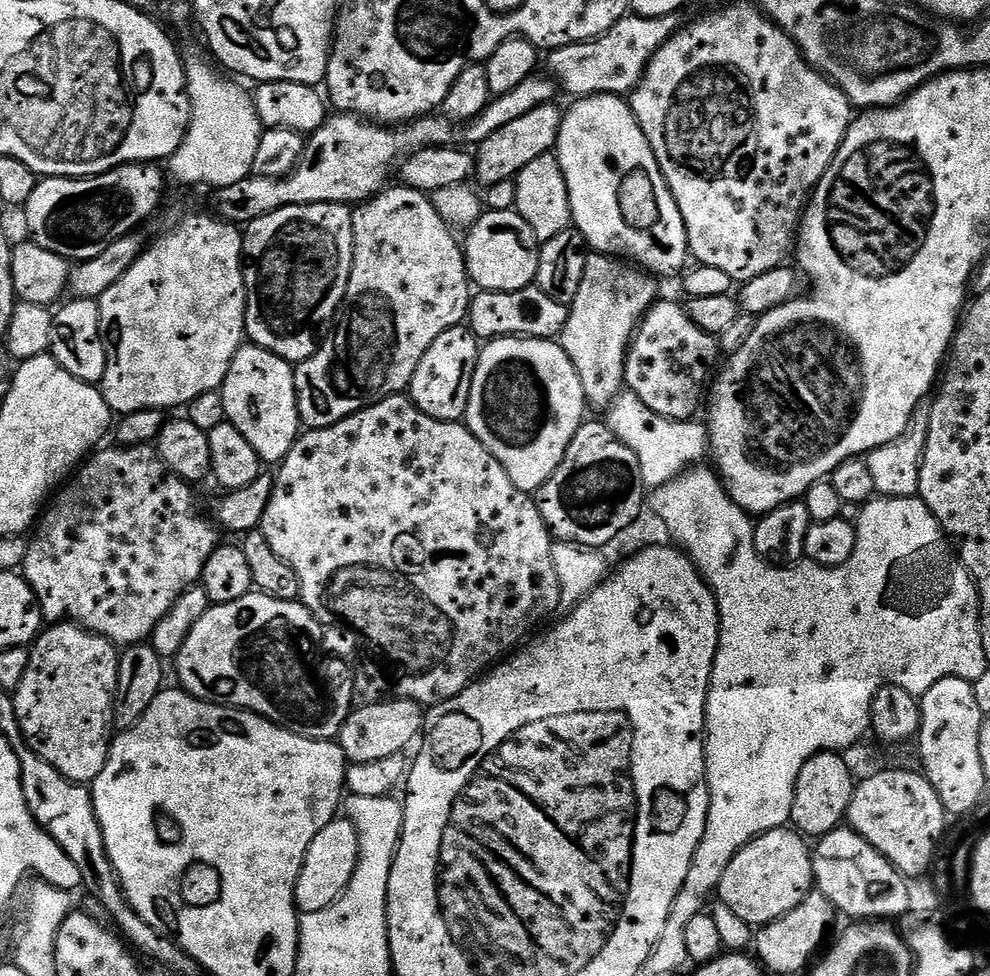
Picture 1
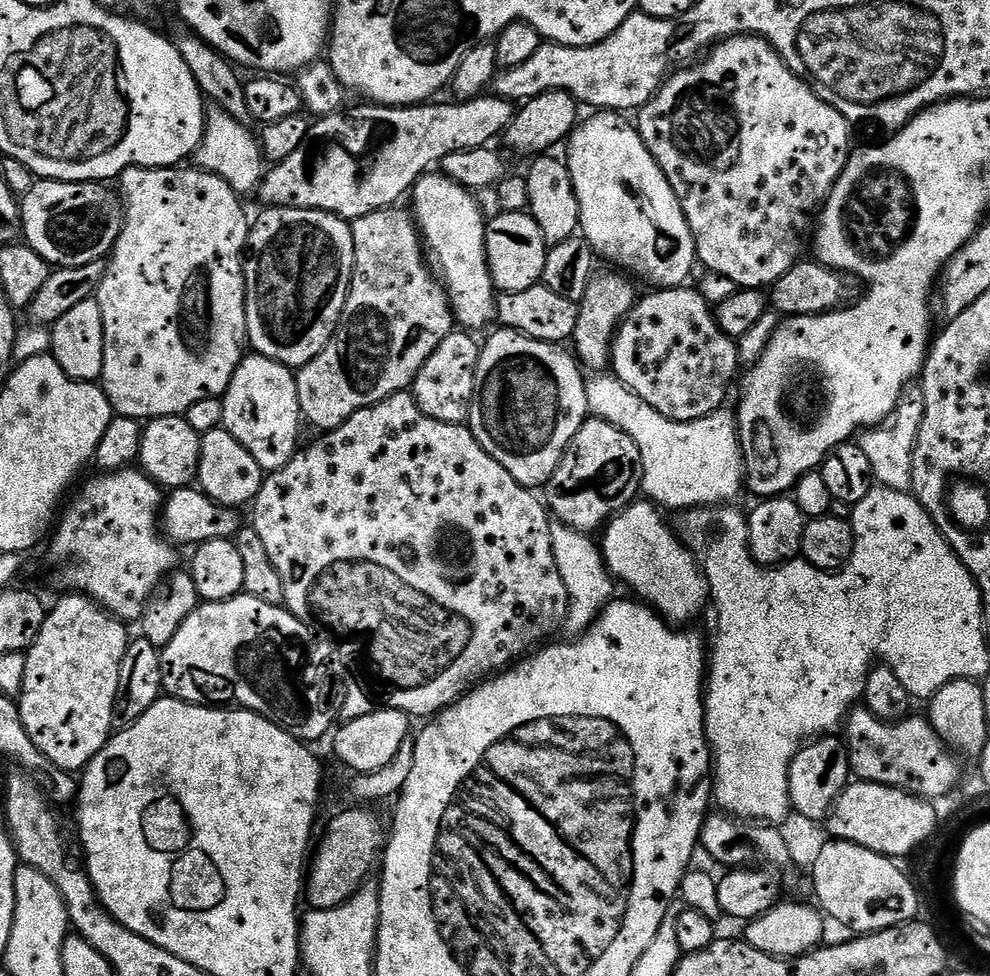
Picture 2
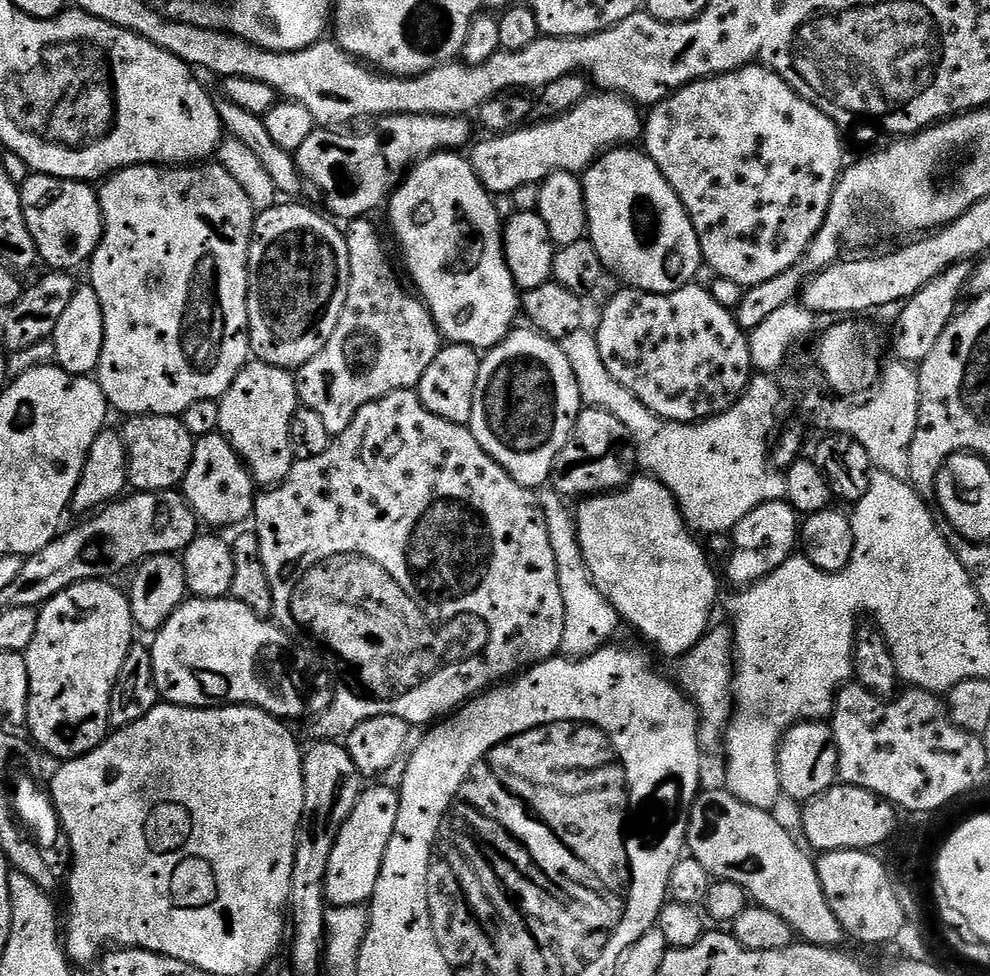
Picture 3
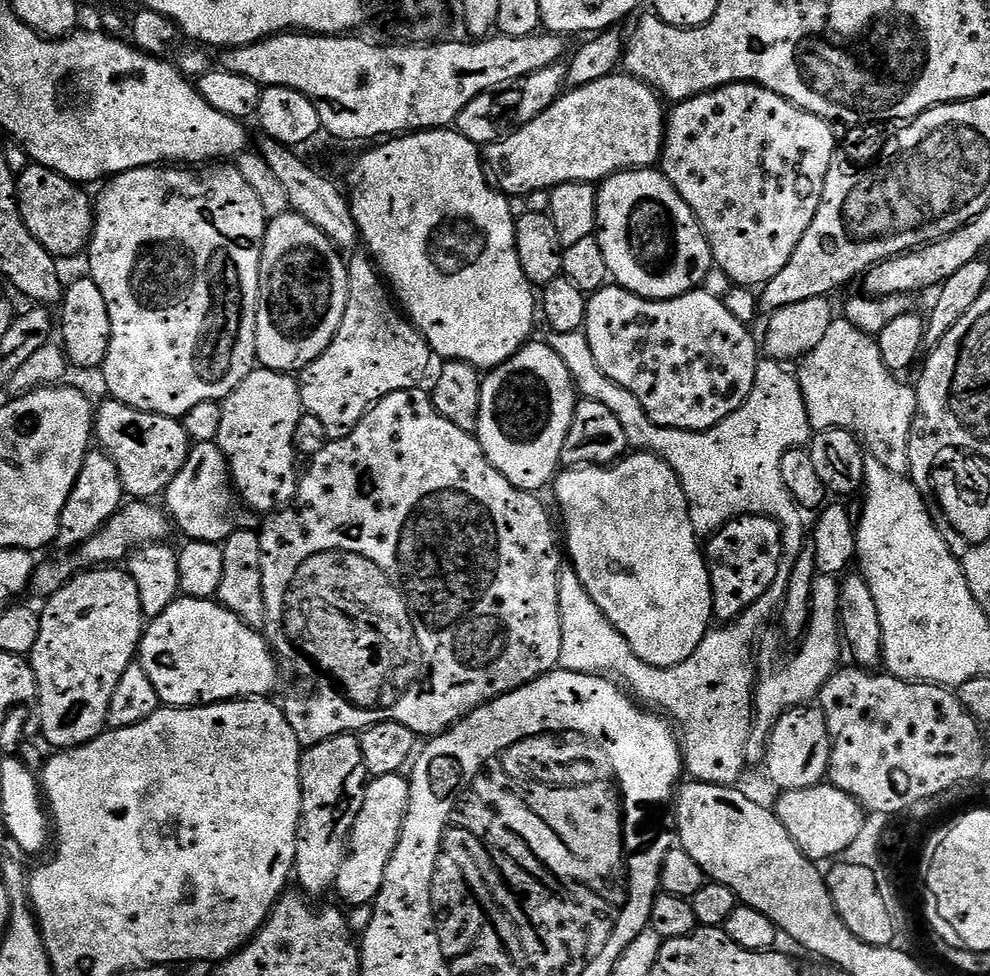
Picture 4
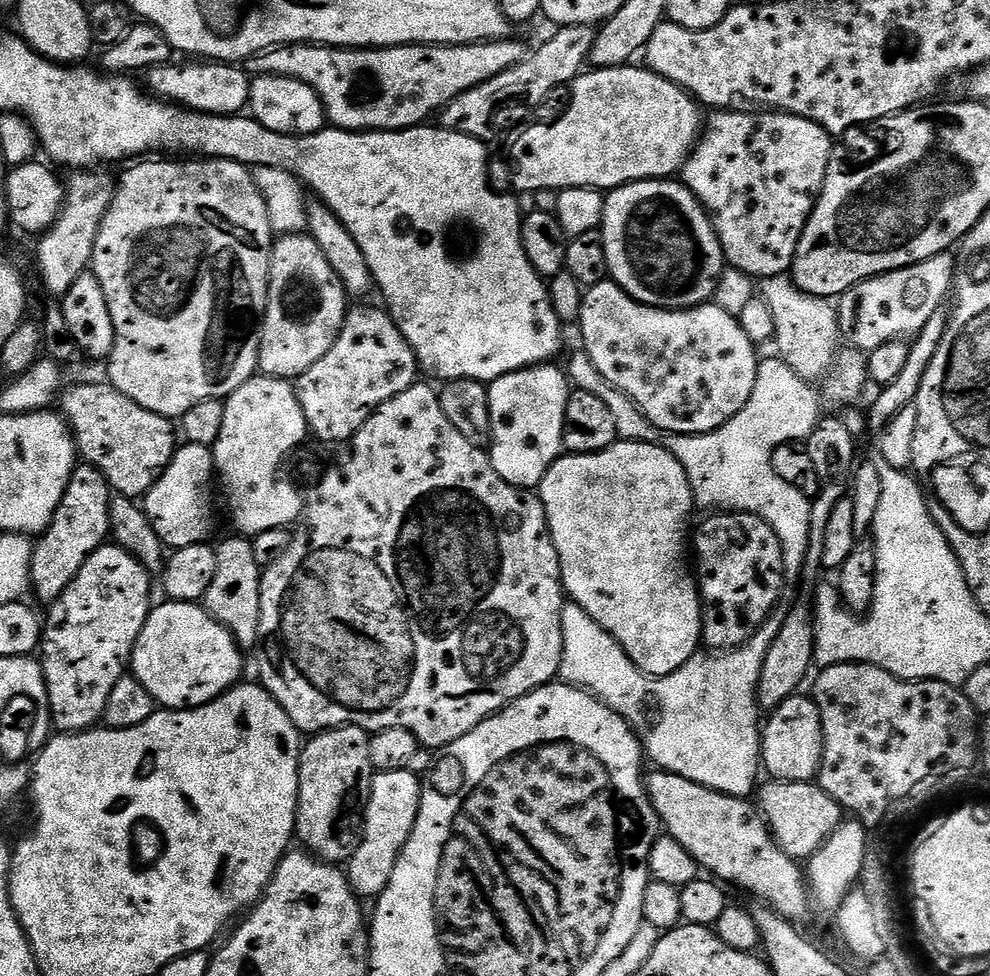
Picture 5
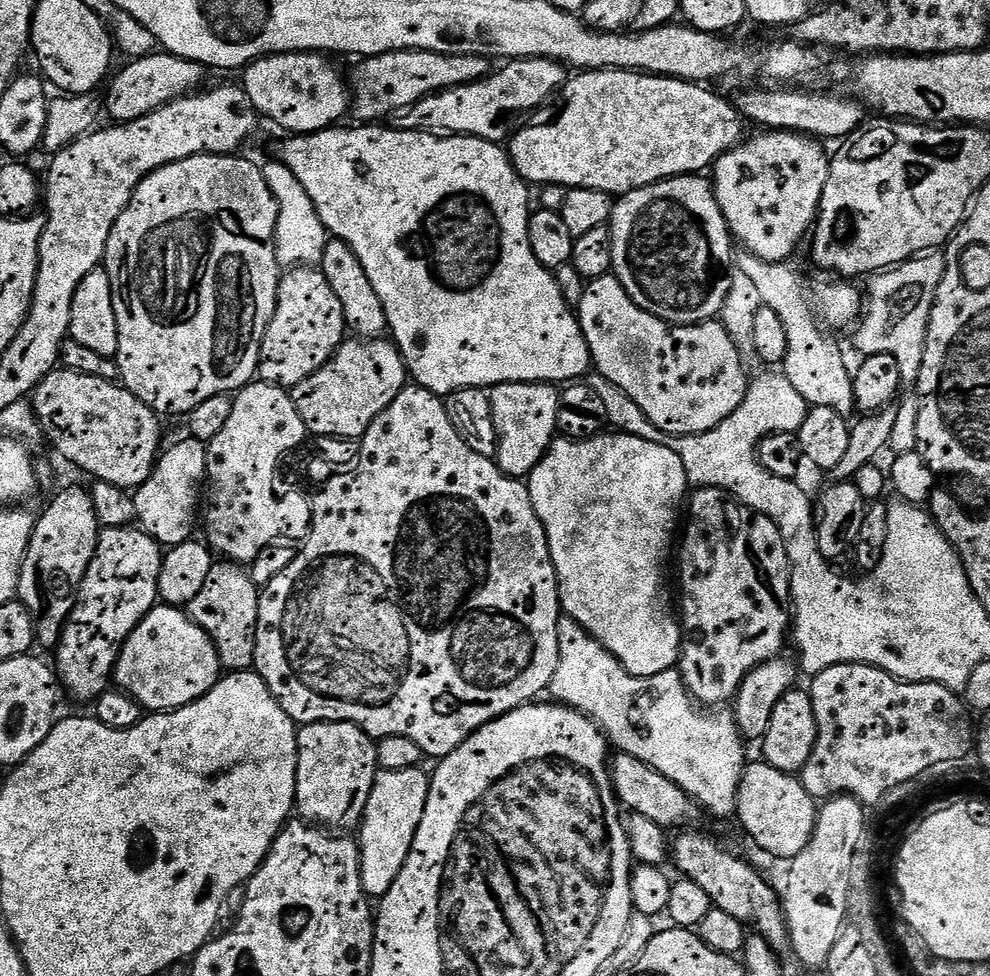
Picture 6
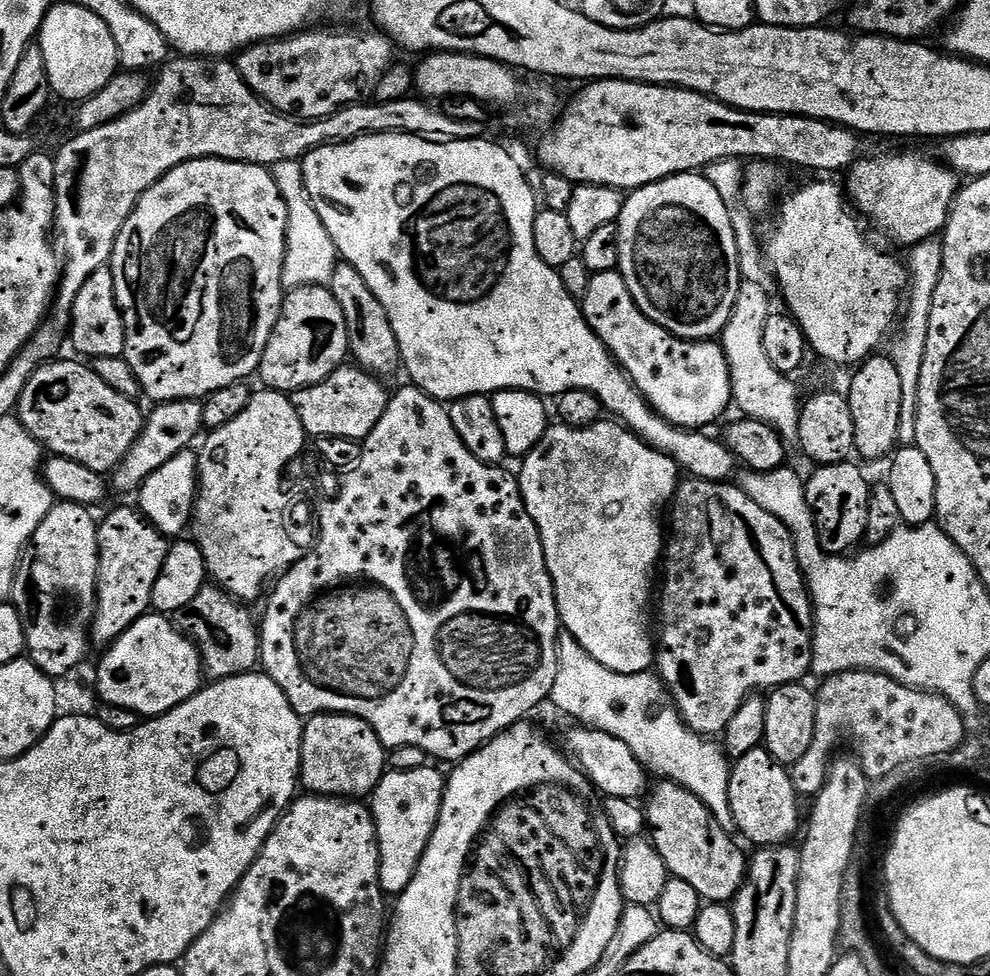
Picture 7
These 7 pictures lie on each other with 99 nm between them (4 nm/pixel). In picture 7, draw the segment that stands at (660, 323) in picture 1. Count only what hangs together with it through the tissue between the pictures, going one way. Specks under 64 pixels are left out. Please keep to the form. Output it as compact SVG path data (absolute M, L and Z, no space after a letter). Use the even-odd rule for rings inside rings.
M619 270L614 272L594 272L590 278L590 290L586 290L586 298L582 301L584 309L584 317L586 322L594 330L594 334L598 334L598 338L608 347L608 353L616 359L617 364L623 368L624 373L632 379L632 384L637 392L643 394L646 402L651 406L656 413L662 418L666 418L666 422L670 422L679 428L687 428L689 430L704 430L707 429L707 424L712 424L724 411L727 410L728 404L733 403L732 399L732 383L730 382L730 366L726 362L726 354L723 346L716 340L680 340L674 334L667 332L662 326L658 326L654 322L650 322L650 318L646 318L646 314L642 314L642 310L634 302L634 298L630 294L630 290L626 286L626 282L622 278Z

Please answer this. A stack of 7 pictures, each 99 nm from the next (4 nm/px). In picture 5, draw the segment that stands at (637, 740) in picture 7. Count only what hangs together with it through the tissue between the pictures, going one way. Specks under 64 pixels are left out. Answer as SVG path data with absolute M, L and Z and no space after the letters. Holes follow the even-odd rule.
M568 602L562 610L562 662L559 679L590 693L607 708L618 713L635 732L645 757L651 763L653 760L657 769L673 772L698 786L706 786L727 796L748 798L752 791L752 795L757 791L756 779L762 776L762 716L760 720L756 686L760 681L762 662L766 662L766 650L770 650L770 642L778 638L778 630L783 621L783 615L773 614L742 646L731 650L716 650L711 654L700 650L678 670L674 670L674 674L647 676L634 666L626 650L622 650L622 646L610 633L595 624L579 606Z

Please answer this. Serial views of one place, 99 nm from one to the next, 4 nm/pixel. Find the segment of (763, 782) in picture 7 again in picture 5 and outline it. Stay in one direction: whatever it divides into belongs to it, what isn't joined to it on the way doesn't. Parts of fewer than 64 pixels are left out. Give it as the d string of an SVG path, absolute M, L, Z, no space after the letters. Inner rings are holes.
M785 780L768 782L758 792L760 804L758 812L772 832L776 844L784 853L797 862L807 862L834 834L834 830L842 823L842 809L830 794L820 789L819 784L787 784Z

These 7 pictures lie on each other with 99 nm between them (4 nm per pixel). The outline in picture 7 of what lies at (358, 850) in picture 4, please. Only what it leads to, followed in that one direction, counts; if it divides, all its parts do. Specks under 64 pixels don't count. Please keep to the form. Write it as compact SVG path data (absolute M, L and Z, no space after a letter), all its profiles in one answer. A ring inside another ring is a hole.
M435 767L405 772L385 771L376 791L371 793L370 807L380 851L380 891L389 897L399 896L406 886L410 886L410 878L414 878L418 862L438 822L446 776Z

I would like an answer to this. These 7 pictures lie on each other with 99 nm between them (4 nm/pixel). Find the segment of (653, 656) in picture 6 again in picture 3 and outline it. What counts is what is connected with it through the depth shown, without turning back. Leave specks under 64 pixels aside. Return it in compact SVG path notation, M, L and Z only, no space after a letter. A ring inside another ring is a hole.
M640 474L628 484L625 484L623 488L617 488L615 492L605 492L590 496L581 499L577 504L580 505L575 505L574 515L576 517L576 529L578 530L578 542L582 550L582 558L592 575L594 586L598 586L598 590L610 602L610 606L614 606L614 610L620 616L621 621L627 627L629 624L638 635L645 636L650 643L656 644L657 650L662 655L673 656L673 658L685 656L704 637L704 633L708 631L713 623L712 607L716 604L716 572L712 569L711 562L708 561L709 553L707 551L704 553L700 549L699 542L695 540L697 537L693 535L688 525L684 523L684 515L681 514L675 498L670 494L670 490L666 490L666 486L662 486L660 480L647 474Z

